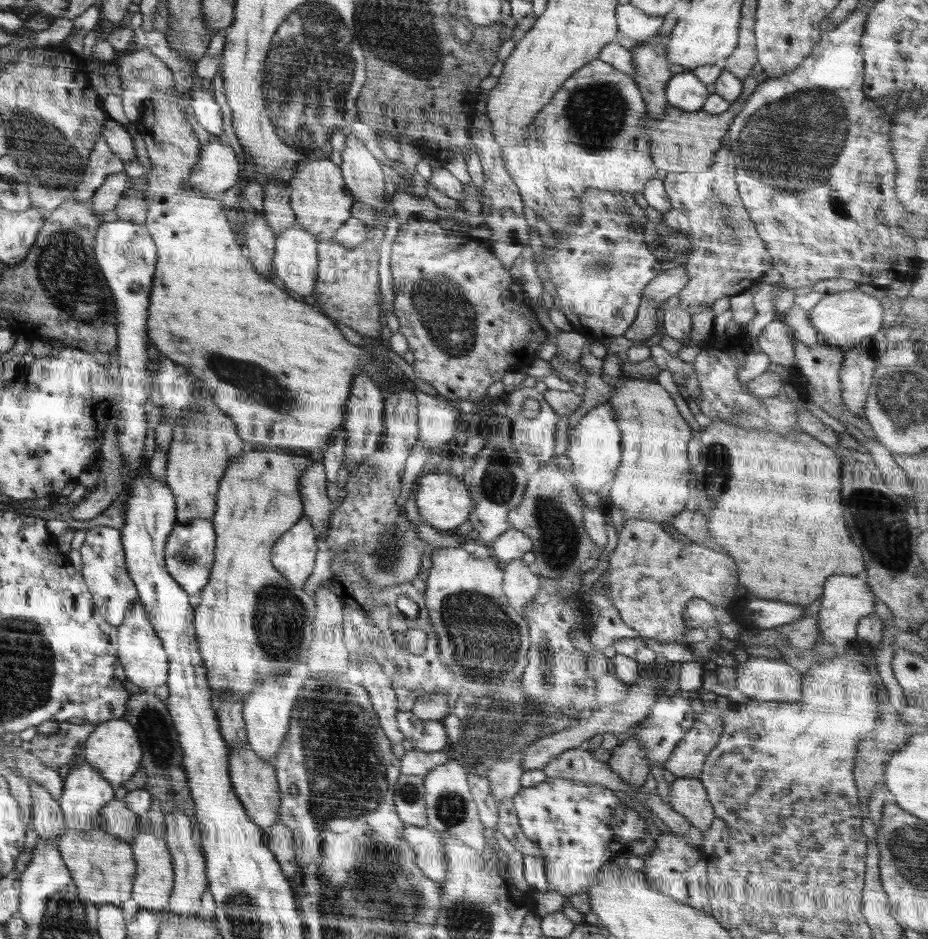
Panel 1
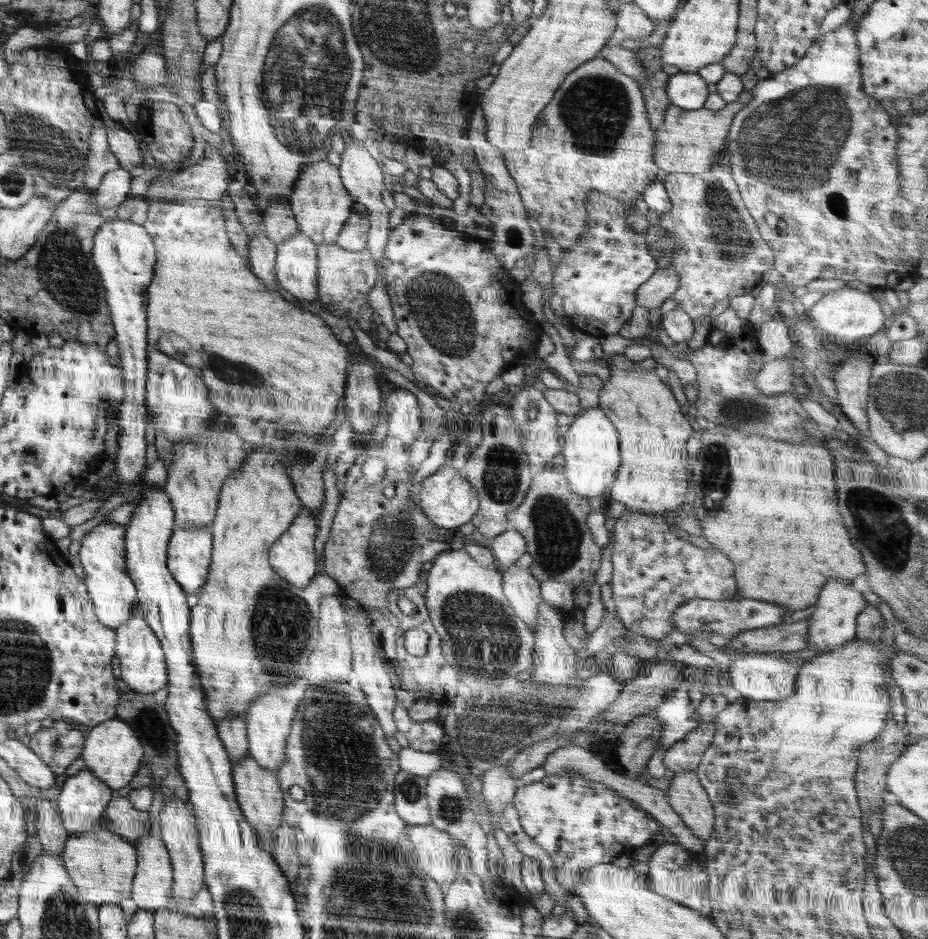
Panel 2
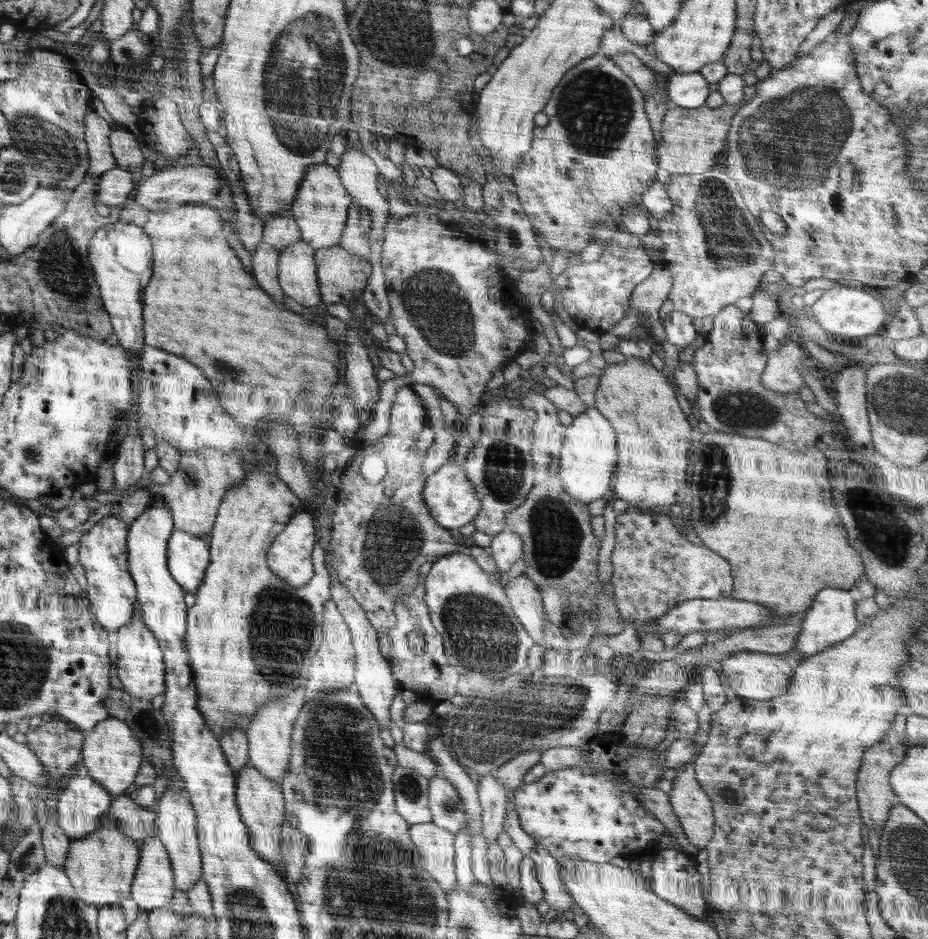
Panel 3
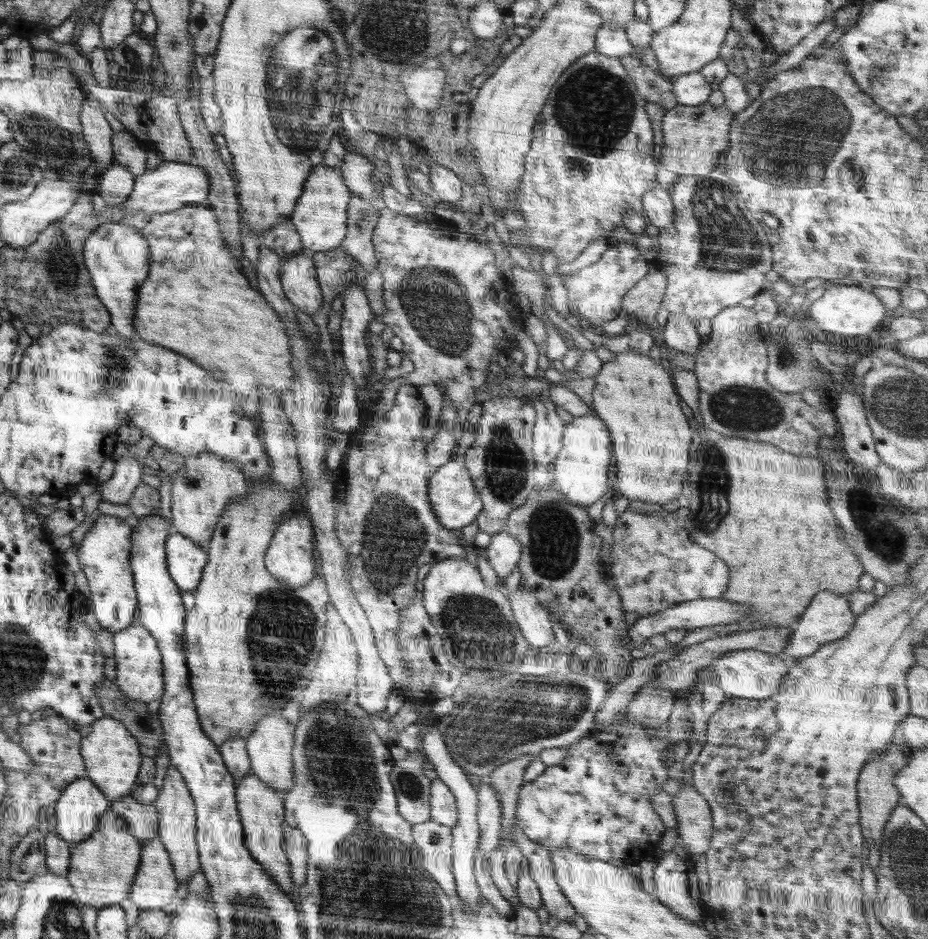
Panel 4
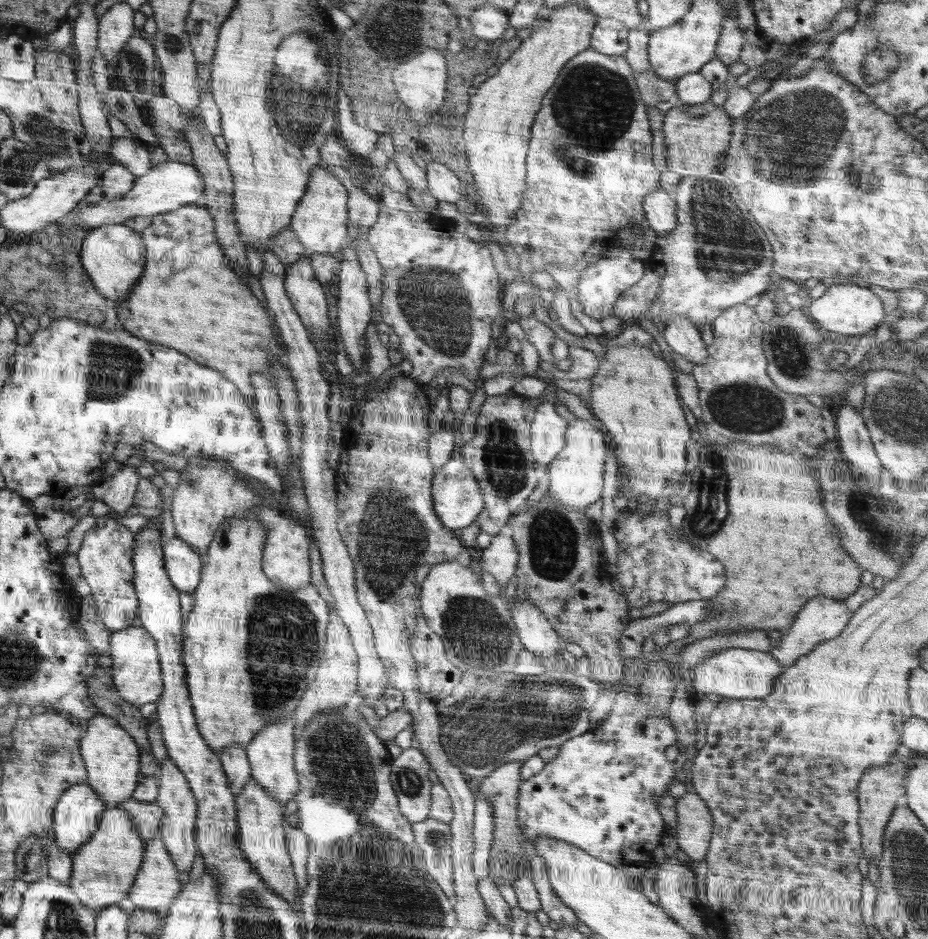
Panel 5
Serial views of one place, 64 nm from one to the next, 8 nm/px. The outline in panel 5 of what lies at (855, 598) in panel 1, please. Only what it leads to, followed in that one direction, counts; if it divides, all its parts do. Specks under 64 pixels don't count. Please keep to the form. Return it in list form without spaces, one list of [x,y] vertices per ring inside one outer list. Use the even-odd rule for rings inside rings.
[[[816,596],[802,608],[796,622],[784,630],[777,647],[768,653],[771,653],[773,658],[785,668],[792,666],[800,657],[805,657],[809,652],[812,652],[817,644],[838,637],[848,625],[851,615],[845,601],[834,600],[830,596]]]

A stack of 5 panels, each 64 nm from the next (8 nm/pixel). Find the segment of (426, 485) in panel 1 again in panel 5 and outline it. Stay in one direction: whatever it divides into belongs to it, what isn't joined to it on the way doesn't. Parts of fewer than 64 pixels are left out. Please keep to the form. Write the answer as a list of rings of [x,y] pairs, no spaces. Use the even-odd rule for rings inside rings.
[[[458,452],[454,453],[437,471],[432,480],[432,499],[435,514],[445,528],[455,531],[474,524],[484,510],[480,486]]]

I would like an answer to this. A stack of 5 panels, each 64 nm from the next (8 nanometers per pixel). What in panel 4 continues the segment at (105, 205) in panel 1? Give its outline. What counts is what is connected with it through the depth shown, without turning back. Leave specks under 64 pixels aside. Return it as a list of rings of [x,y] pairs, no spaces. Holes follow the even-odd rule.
[[[117,163],[112,164],[98,177],[99,194],[108,205],[121,204],[133,191],[135,175]]]

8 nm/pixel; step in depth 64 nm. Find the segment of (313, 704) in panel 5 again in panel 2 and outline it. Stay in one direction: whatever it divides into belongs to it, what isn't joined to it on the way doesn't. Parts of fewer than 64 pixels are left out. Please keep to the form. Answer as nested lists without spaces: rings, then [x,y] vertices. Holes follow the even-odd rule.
[[[335,595],[325,596],[320,599],[320,616],[318,616],[317,632],[318,642],[314,652],[308,658],[308,680],[314,686],[320,686],[324,682],[346,682],[350,668],[352,668],[352,650],[348,644],[348,626],[345,619],[344,608]]]

